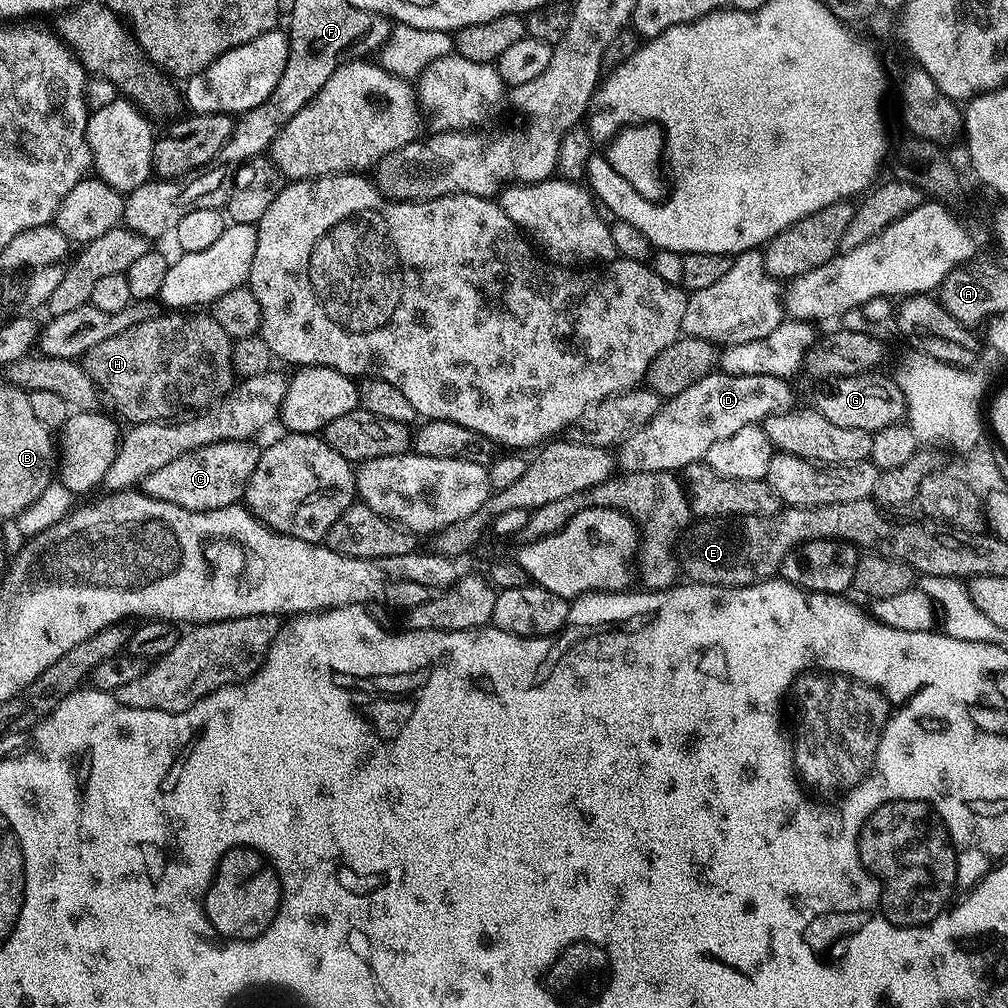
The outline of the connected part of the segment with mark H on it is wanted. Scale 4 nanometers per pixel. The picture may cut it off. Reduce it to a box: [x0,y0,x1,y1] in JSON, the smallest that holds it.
[86,310,237,425]

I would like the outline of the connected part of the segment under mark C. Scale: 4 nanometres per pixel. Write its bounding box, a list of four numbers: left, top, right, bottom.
[142,440,261,512]

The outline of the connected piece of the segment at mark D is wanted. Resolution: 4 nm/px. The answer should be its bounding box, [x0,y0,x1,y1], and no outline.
[618,371,796,473]

